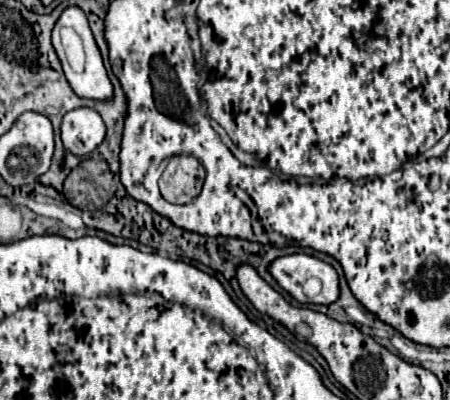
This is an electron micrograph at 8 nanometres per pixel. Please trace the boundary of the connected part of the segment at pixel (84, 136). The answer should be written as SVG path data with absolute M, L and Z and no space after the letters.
M75 108L63 116L61 140L77 156L87 156L105 138L105 124L91 108Z

